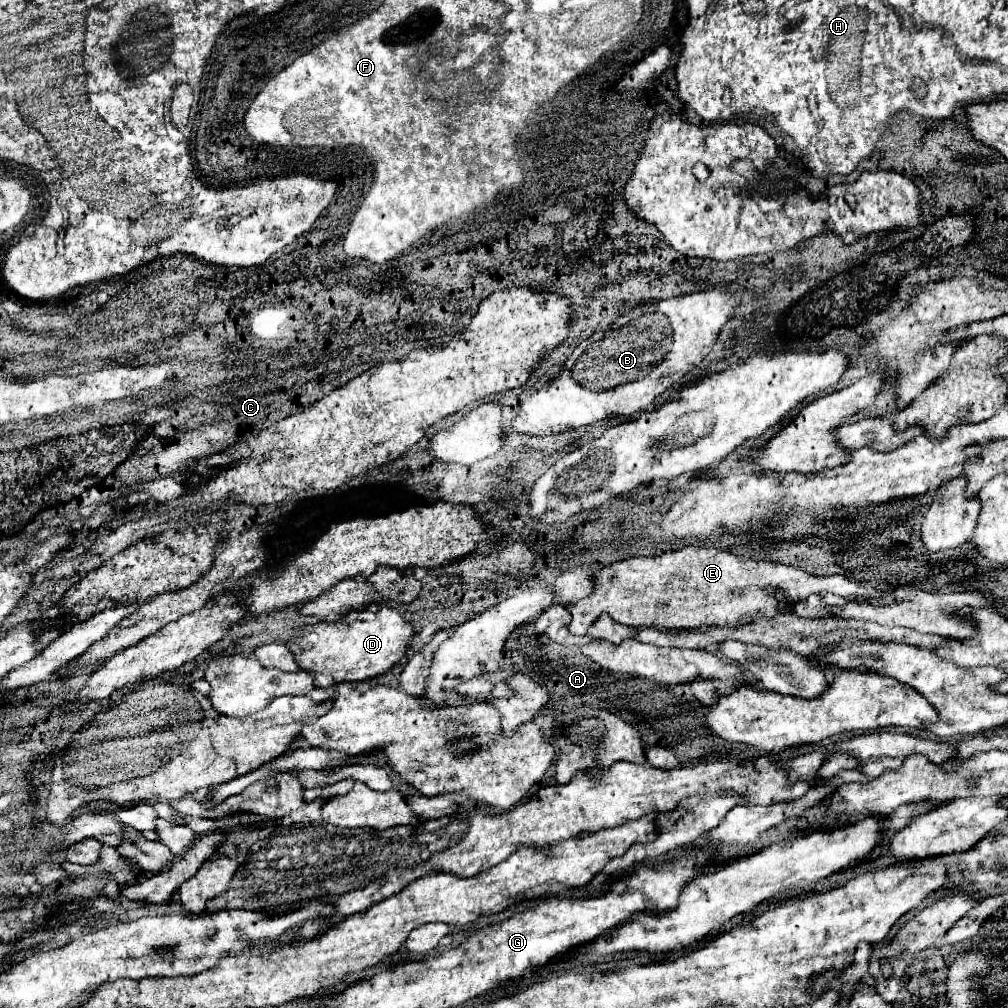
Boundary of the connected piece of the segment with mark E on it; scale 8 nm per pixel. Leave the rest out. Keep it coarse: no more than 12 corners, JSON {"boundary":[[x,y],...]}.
{"boundary":[[712,547],[632,557],[568,605],[634,627],[700,629],[778,615],[836,593],[884,597],[842,575],[742,561]]}

